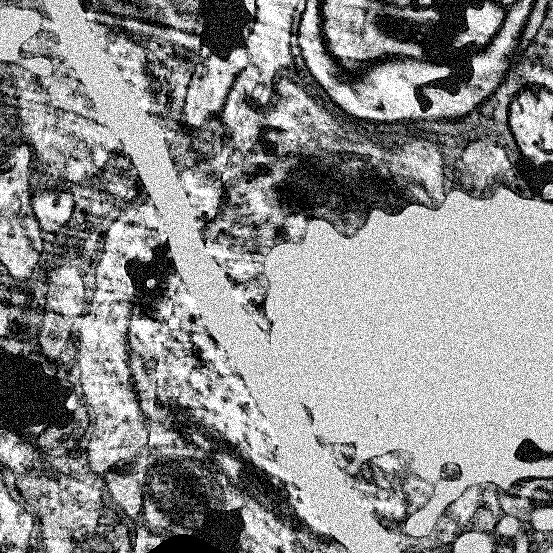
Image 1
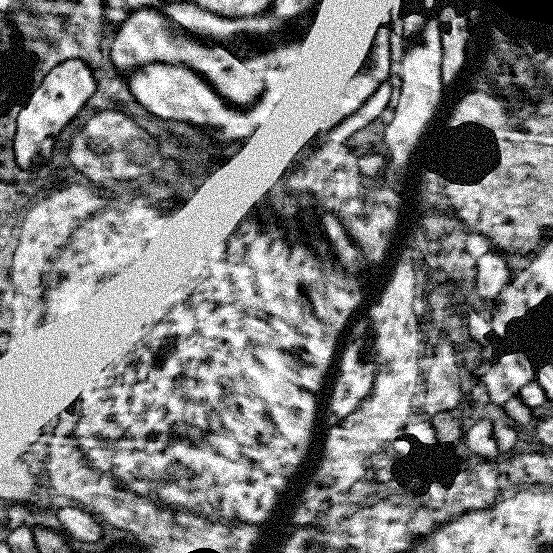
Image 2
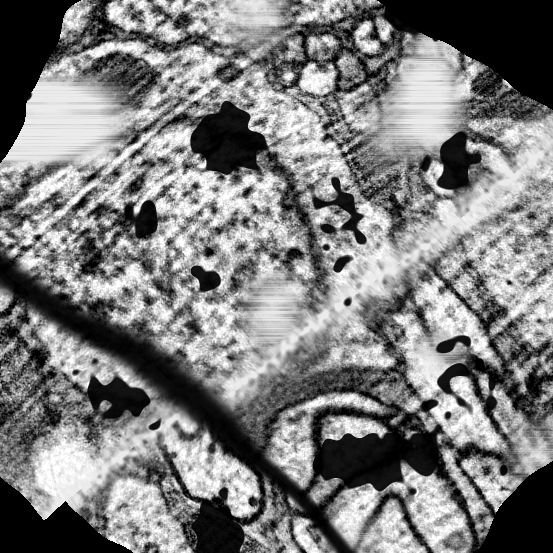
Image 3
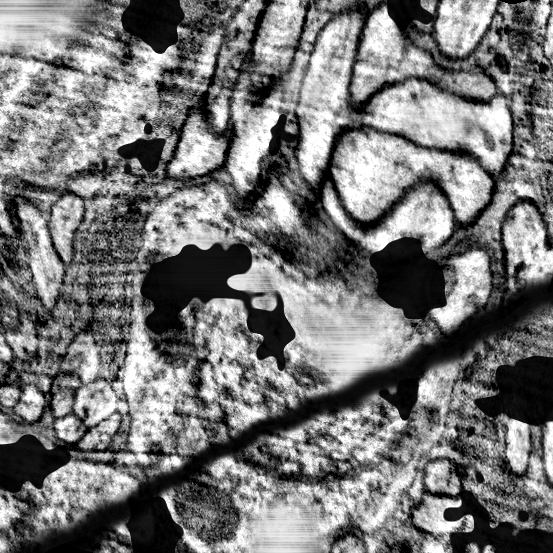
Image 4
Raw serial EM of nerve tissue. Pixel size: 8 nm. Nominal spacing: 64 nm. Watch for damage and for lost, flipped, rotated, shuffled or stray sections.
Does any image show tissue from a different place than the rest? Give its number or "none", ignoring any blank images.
none

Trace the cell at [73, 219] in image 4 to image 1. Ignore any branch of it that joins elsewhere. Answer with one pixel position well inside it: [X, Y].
[52, 211]

